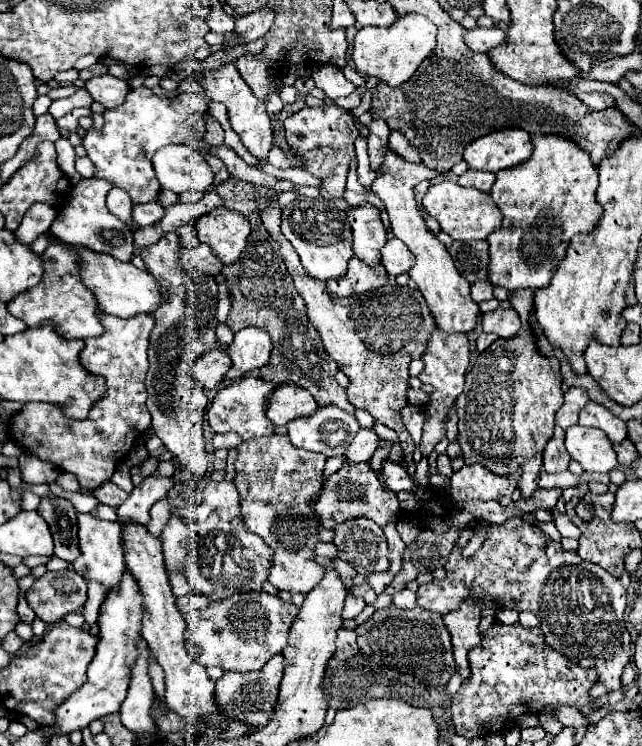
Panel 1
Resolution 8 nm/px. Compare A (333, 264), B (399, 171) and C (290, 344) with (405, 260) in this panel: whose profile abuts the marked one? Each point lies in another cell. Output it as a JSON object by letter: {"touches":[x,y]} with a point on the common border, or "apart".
{"A":"apart","B":{"touches":[408,250]},"C":"apart"}

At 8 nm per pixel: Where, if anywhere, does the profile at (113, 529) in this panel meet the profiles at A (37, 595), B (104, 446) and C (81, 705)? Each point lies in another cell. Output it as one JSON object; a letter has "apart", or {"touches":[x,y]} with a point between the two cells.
{"A":{"touches":[77,572]},"B":"apart","C":{"touches":[118,581]}}

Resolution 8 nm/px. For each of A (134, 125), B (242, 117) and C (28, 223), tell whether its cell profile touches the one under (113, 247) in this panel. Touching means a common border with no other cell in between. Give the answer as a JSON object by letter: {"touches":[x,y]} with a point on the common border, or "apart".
{"A":{"touches":[102,179]},"B":"apart","C":{"touches":[52,221]}}

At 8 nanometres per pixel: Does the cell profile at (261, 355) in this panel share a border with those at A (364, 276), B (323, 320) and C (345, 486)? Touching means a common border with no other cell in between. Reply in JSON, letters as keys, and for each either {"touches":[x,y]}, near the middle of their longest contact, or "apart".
{"A":"apart","B":"apart","C":"apart"}

